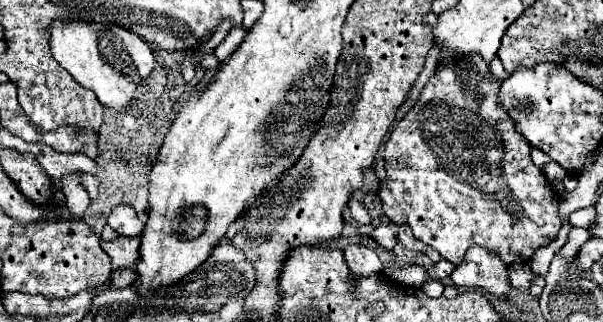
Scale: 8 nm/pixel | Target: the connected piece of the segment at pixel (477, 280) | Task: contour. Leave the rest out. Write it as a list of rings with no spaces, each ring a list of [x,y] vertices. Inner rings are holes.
[[[483,247],[469,249],[463,263],[457,265],[451,273],[451,279],[455,287],[481,289],[493,293],[495,297],[505,297],[511,289],[507,279],[507,265]]]

